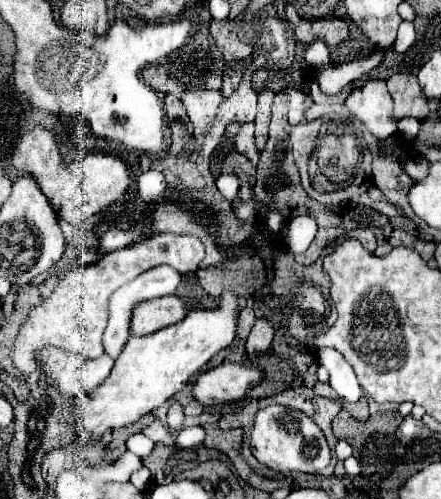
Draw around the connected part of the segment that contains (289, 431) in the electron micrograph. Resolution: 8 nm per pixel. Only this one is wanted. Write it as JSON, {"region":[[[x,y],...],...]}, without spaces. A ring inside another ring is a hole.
{"region":[[[271,405],[257,411],[255,425],[251,429],[251,453],[263,465],[279,473],[319,473],[329,465],[331,451],[321,429],[301,411],[293,411],[281,405]]]}

